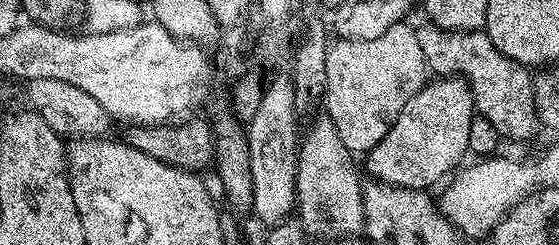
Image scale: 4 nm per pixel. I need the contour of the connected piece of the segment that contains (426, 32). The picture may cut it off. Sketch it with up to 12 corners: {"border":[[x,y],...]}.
{"border":[[417,28],[503,140],[540,131],[534,81],[485,30]]}

